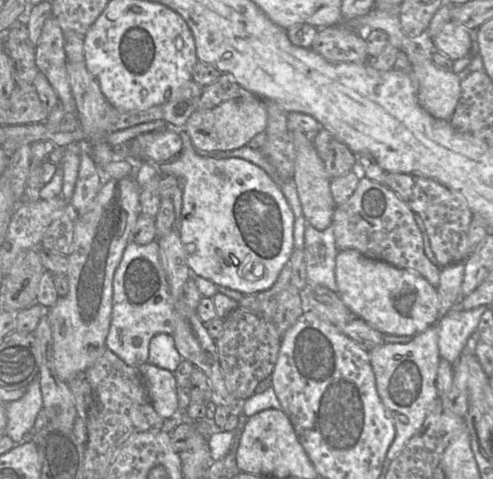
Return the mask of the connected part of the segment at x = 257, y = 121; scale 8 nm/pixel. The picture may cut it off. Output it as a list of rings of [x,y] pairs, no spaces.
[[[252,95],[223,102],[213,109],[197,110],[179,130],[188,135],[196,151],[232,151],[247,146],[256,134],[265,131],[267,119],[267,109],[263,100]]]

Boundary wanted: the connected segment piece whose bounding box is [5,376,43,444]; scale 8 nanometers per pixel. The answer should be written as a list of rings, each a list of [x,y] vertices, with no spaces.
[[[37,376],[19,400],[5,404],[7,414],[6,434],[15,444],[20,444],[32,433],[39,411],[43,408],[40,378]]]

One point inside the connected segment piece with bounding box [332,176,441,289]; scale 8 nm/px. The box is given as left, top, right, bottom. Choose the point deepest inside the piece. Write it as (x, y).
(374, 221)

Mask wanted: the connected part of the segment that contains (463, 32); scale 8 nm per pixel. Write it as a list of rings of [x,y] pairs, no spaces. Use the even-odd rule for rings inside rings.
[[[454,21],[446,23],[433,38],[434,48],[452,61],[466,57],[472,46],[468,30],[464,25]]]

